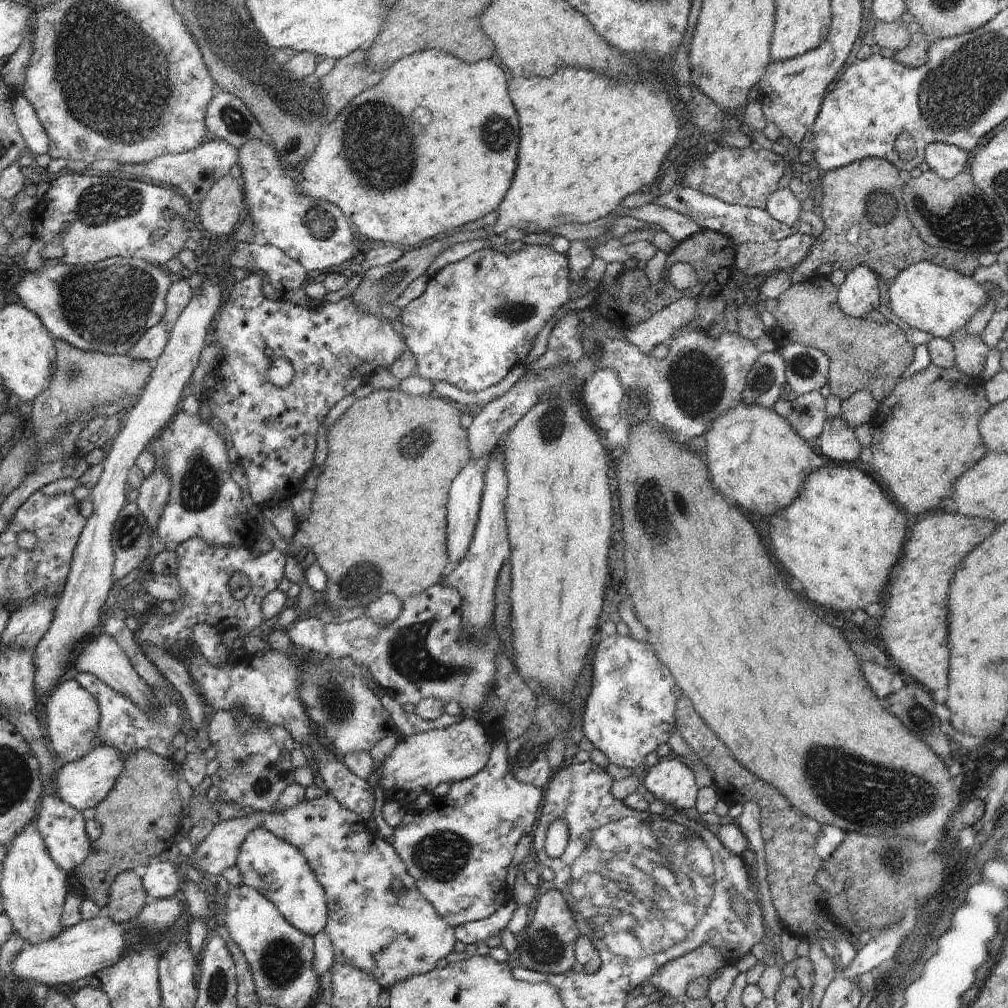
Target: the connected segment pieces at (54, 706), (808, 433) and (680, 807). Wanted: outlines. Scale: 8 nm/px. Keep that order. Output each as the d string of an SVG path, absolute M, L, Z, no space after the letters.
M74 676L63 679L51 692L44 704L46 711L46 739L55 755L65 758L82 758L95 745L99 730L101 712L95 699L85 688L82 688Z
M819 391L799 395L792 402L792 412L786 419L790 426L809 444L823 431L827 419L825 398Z
M667 757L646 774L644 786L657 800L672 804L679 812L694 808L699 791L692 769L680 760Z

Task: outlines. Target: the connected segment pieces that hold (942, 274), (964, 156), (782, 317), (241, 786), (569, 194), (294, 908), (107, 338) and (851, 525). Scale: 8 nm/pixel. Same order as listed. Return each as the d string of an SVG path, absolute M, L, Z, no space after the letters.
M920 261L905 268L890 285L889 302L892 313L907 322L910 327L918 328L934 337L948 339L989 301L984 287L973 277L967 277L954 269L928 261Z
M933 142L925 148L925 162L944 180L958 176L968 166L970 155L956 145Z
M823 275L812 276L801 283L790 285L778 298L778 304L772 313L782 332L787 331L790 343L802 346L813 346L820 349L830 359L830 378L828 386L831 394L837 396L841 402L846 396L852 396L856 391L869 390L872 396L882 401L894 390L897 381L906 372L908 366L900 366L900 346L904 344L908 350L914 350L914 344L908 342L905 332L892 321L879 322L876 319L855 319L844 314L838 306L836 290L833 284Z
M215 711L212 720L207 726L207 735L210 738L212 748L216 750L216 759L220 762L217 772L211 777L214 785L220 789L221 801L228 801L239 805L252 807L255 811L268 813L277 803L279 796L287 786L295 782L293 770L295 766L291 763L291 752L301 746L292 738L292 735L282 727L271 725L259 719L250 733L241 733L237 728L237 718L241 715L235 711Z
M566 65L558 68L551 77L531 76L526 78L516 75L508 80L508 94L516 109L519 120L520 142L517 152L518 164L516 165L510 188L495 211L498 214L493 228L495 232L500 235L502 232L506 232L511 226L512 228L515 226L516 228L523 229L528 224L534 226L538 233L542 231L548 232L549 227L557 227L570 223L585 225L608 216L610 212L614 212L628 194L638 194L648 189L659 175L660 166L662 166L666 154L670 152L670 148L674 146L674 142L678 140L678 134L680 134L676 116L674 116L672 106L668 102L670 94L667 92L662 78L658 77L657 74L654 78L656 78L654 82L652 80L644 82L643 74L642 76L638 76L638 78L634 78L634 80L629 79L624 83L618 83L615 79L610 79L605 73L599 73L589 68Z
M258 826L242 841L236 859L242 882L265 896L280 914L306 936L316 936L327 923L327 896L304 855L285 840Z
M51 255L37 264L35 271L28 272L24 280L16 286L21 304L40 318L54 339L83 351L105 355L125 355L149 328L162 322L166 308L165 296L175 278L163 267L142 259L124 257L112 257L110 260L85 265L65 265L59 262L56 255Z
M826 463L819 470L813 470L806 479L805 485L799 492L799 497L790 505L790 508L786 510L780 510L778 512L778 530L776 532L770 532L770 542L772 542L772 550L776 554L776 558L786 566L786 570L802 582L806 594L810 600L826 606L826 608L832 608L836 612L848 612L848 610L864 610L866 606L870 604L876 604L880 602L880 598L884 594L876 594L876 592L884 592L886 590L886 582L888 582L888 576L892 572L892 568L896 566L898 558L900 558L900 552L902 552L902 546L904 546L904 540L906 540L906 516L902 514L902 520L900 520L900 512L898 512L898 504L892 502L890 496L886 496L886 493L882 492L882 488L872 477L865 474L862 470L858 470L854 466L848 466L847 464L833 464Z

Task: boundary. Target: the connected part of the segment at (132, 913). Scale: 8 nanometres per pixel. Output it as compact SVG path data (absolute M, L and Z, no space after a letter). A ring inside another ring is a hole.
M134 869L121 872L111 884L106 906L109 917L117 923L130 924L147 905L146 896L143 880Z

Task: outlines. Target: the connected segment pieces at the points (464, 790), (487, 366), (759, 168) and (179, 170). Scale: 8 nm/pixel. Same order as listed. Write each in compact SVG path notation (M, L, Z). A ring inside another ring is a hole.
M497 738L488 764L480 772L451 785L446 796L434 796L428 808L415 811L414 819L409 824L393 828L393 835L388 839L405 864L408 874L416 881L418 892L432 903L436 912L452 928L487 919L498 908L514 900L513 889L506 883L507 869L520 838L532 834L543 794L541 788L524 784L512 776L507 744Z
M528 245L526 250L512 251L511 253L499 253L488 248L480 249L458 262L447 264L442 270L438 271L438 274L434 275L434 278L429 279L424 294L421 294L416 300L410 302L408 306L396 312L400 316L400 324L402 324L400 336L416 359L420 377L429 380L446 381L460 390L477 393L504 380L510 369L516 364L525 364L525 359L533 347L537 334L546 326L546 322L553 318L554 314L569 301L570 292L568 259L565 254L554 251L552 246Z
M756 141L745 149L719 148L714 154L693 162L684 170L683 186L713 196L729 205L756 207L765 210L768 197L779 189L778 180L784 176L783 155L759 146Z
M209 137L198 146L185 153L168 153L156 157L147 163L124 163L120 165L119 173L126 175L140 176L148 180L160 180L164 184L172 184L173 188L179 188L179 192L190 204L197 205L208 194L212 185L220 178L229 174L230 168L236 164L239 158L239 149L225 140Z

